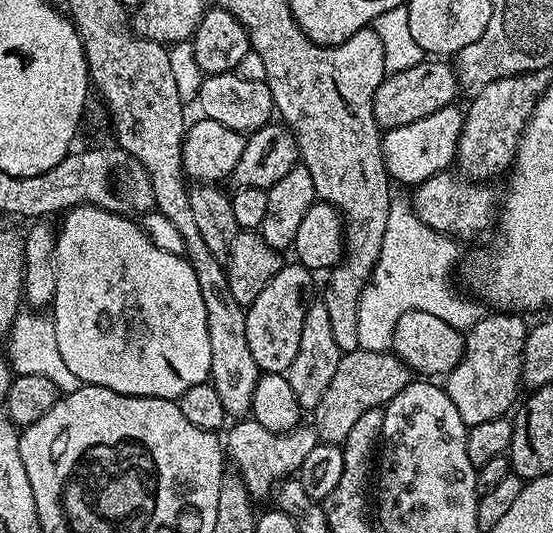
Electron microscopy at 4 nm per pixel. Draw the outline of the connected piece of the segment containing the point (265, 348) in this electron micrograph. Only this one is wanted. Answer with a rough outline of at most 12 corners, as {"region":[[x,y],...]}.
{"region":[[280,265],[246,307],[249,352],[264,374],[286,374],[316,275]]}

